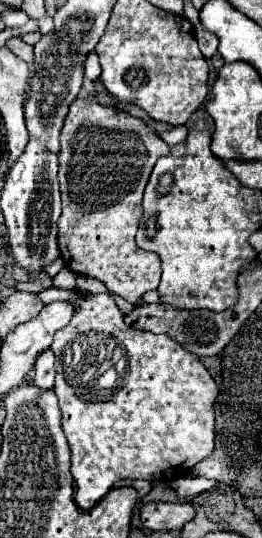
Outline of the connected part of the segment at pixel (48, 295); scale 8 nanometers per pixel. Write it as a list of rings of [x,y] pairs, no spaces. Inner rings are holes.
[[[49,287],[49,289],[41,292],[41,301],[45,304],[52,303],[54,301],[61,301],[61,299],[75,299],[75,291],[69,291],[69,289],[55,289],[55,287]]]

